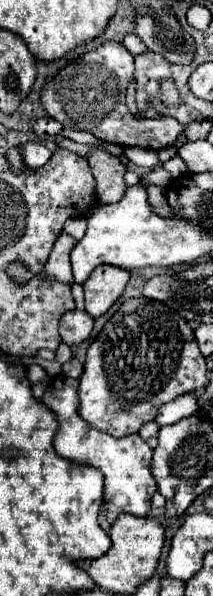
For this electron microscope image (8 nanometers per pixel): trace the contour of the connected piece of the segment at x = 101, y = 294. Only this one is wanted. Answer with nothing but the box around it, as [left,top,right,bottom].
[84,266,130,318]

